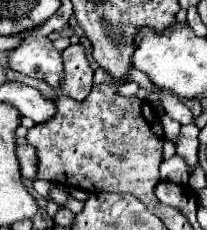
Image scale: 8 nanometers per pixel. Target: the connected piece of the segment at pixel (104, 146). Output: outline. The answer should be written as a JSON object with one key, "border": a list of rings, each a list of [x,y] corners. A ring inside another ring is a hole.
{"border":[[[98,68],[86,100],[56,98],[56,114],[42,124],[34,124],[26,134],[38,156],[36,178],[58,182],[66,188],[70,184],[86,192],[126,192],[154,212],[160,204],[154,188],[160,182],[158,166],[162,162],[164,128],[152,104],[138,96],[120,96],[120,86],[108,70]]]}

